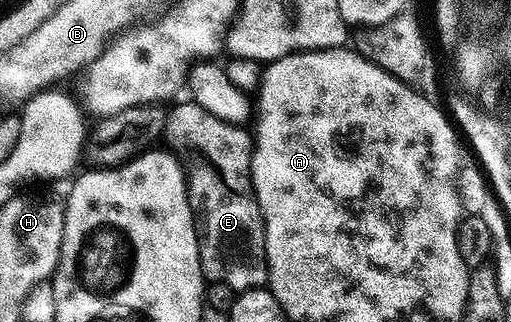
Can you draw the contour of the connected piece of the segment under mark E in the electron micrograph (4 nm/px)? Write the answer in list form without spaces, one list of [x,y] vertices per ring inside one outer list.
[[[186,100],[180,106],[170,107],[167,110],[167,119],[163,124],[161,133],[162,141],[165,143],[166,149],[174,154],[179,162],[183,165],[183,173],[187,178],[187,195],[189,196],[189,204],[191,210],[195,214],[195,221],[199,232],[199,259],[201,260],[201,268],[207,282],[224,282],[229,284],[229,288],[233,288],[237,292],[244,290],[254,290],[262,287],[267,281],[267,251],[263,248],[263,216],[259,213],[259,205],[255,199],[255,190],[251,187],[251,151],[253,149],[253,138],[250,133],[243,131],[242,125],[234,122],[226,122],[217,116],[213,116],[213,112],[207,112],[205,108],[198,106],[194,100]]]

